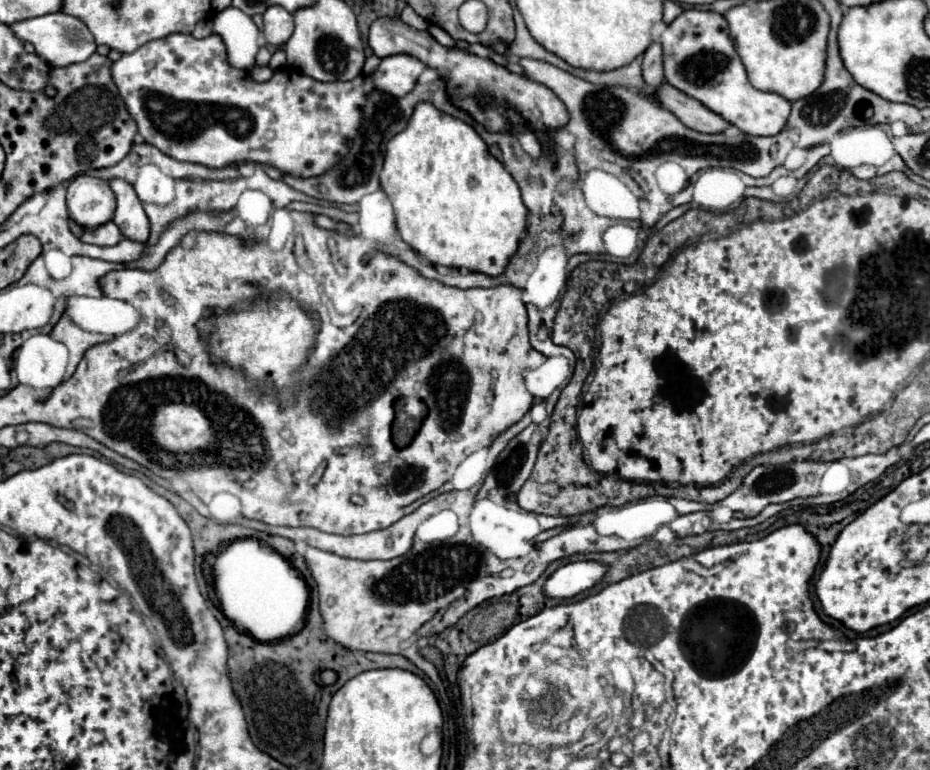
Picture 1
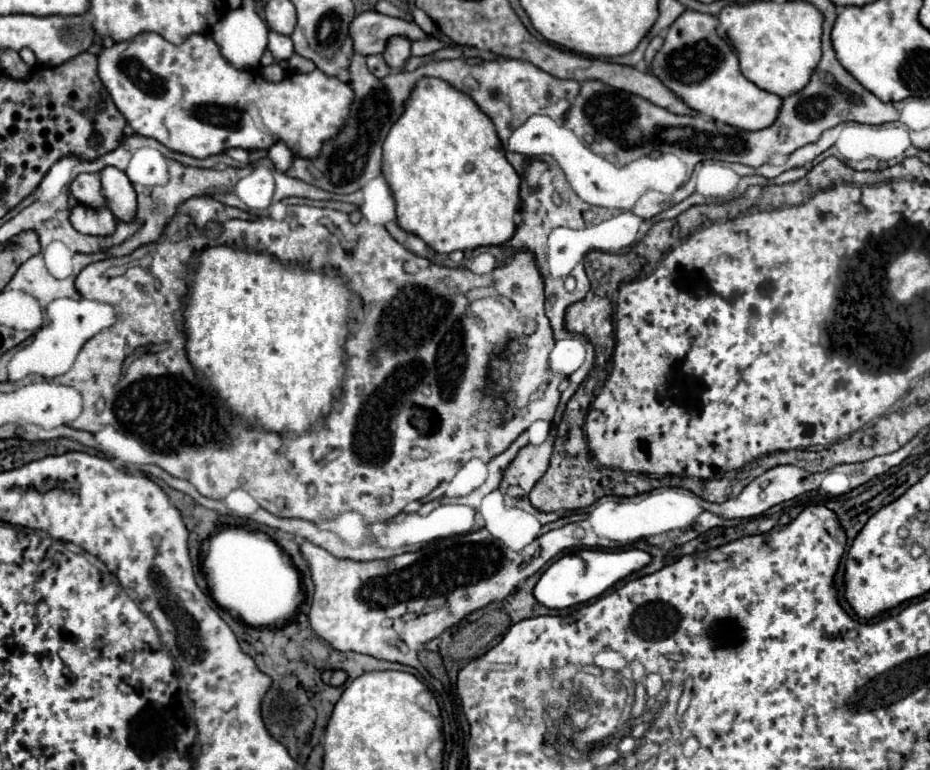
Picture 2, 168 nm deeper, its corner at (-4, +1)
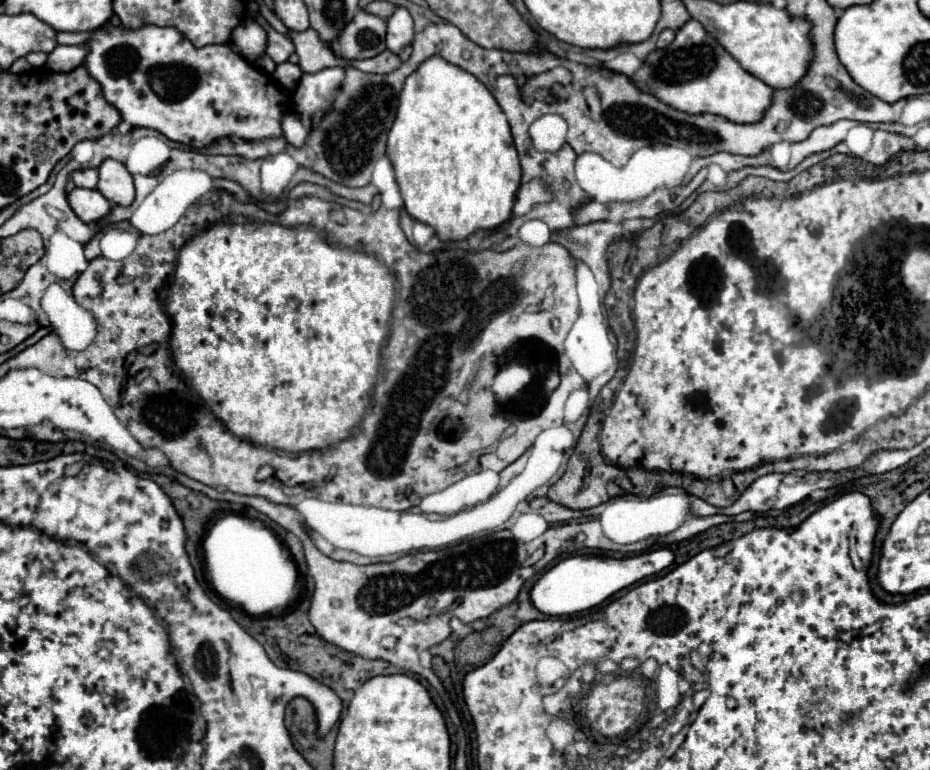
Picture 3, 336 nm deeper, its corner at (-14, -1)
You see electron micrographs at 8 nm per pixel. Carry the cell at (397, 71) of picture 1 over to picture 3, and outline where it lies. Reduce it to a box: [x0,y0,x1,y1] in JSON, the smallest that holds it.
[386,7,414,55]

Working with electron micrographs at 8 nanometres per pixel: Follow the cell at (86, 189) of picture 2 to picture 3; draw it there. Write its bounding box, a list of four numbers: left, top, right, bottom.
[72,169,98,189]

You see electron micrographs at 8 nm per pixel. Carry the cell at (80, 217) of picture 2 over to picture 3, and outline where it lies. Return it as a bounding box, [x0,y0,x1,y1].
[68,187,112,223]

